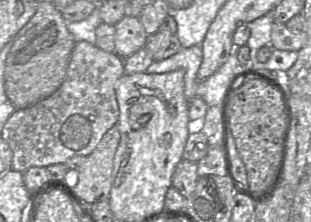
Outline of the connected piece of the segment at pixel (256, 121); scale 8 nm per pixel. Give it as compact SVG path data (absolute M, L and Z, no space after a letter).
M249 76L230 93L224 110L228 130L227 150L232 176L254 196L265 194L273 180L281 150L287 116L280 92L267 81Z

